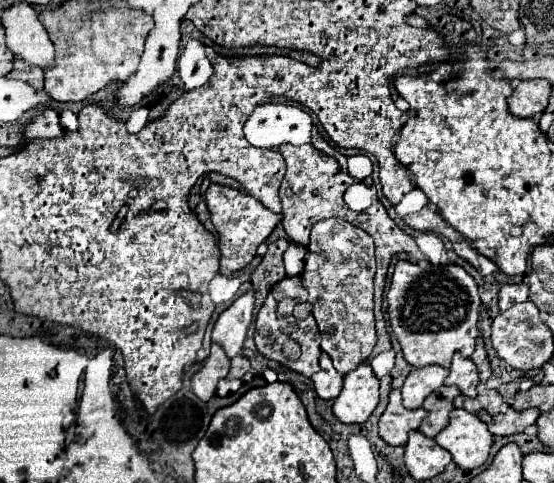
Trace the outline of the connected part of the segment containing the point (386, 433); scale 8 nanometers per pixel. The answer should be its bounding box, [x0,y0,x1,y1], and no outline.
[379,390,427,446]

